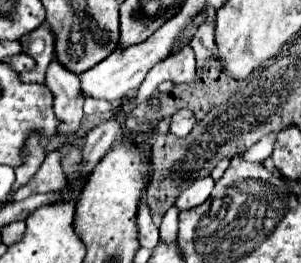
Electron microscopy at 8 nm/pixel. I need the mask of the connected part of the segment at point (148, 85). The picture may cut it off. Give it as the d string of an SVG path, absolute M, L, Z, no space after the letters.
M191 46L177 48L167 58L163 58L159 62L159 66L155 64L149 70L147 78L141 82L137 92L133 92L129 102L133 106L145 102L155 92L155 88L165 80L169 80L173 84L181 84L181 82L191 82L193 78L195 78L195 54L193 54Z

